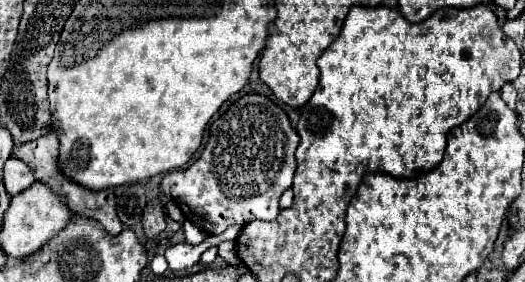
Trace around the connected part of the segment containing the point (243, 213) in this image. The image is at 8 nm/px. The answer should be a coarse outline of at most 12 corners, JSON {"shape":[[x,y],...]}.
{"shape":[[243,95],[159,187],[207,235],[273,221],[297,131]]}

